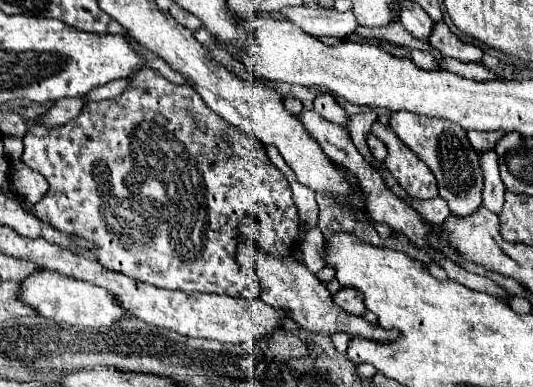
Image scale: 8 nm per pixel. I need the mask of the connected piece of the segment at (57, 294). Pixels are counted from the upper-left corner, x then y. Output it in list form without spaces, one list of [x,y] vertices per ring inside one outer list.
[[[34,271],[24,281],[20,281],[20,289],[16,291],[16,297],[38,311],[42,317],[52,319],[56,323],[68,323],[68,325],[82,325],[82,327],[106,327],[112,325],[116,319],[122,319],[126,313],[118,309],[118,303],[110,293],[106,293],[102,287],[90,285],[86,281],[74,281],[62,273],[54,271]]]

